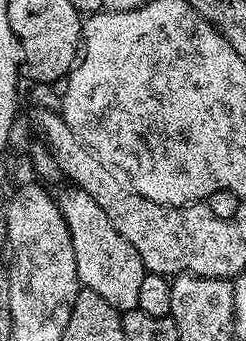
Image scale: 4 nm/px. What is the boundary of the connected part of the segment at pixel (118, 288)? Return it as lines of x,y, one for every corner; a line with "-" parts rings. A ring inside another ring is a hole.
68,185
68,188
57,193
56,200
72,237
81,286
109,303
115,311
137,310
141,306
140,294
144,291
146,278
138,249
134,249
134,245
130,245
130,241
126,241
114,225
110,225
110,217
99,208
98,201
80,187

